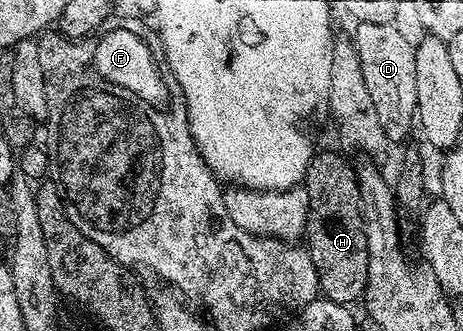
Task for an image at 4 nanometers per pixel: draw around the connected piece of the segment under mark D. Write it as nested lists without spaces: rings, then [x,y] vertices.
[[[358,22],[354,26],[353,42],[356,53],[360,56],[361,72],[365,77],[365,85],[369,87],[377,116],[381,119],[385,135],[392,143],[403,141],[417,125],[417,59],[415,46],[409,44],[394,23]]]

